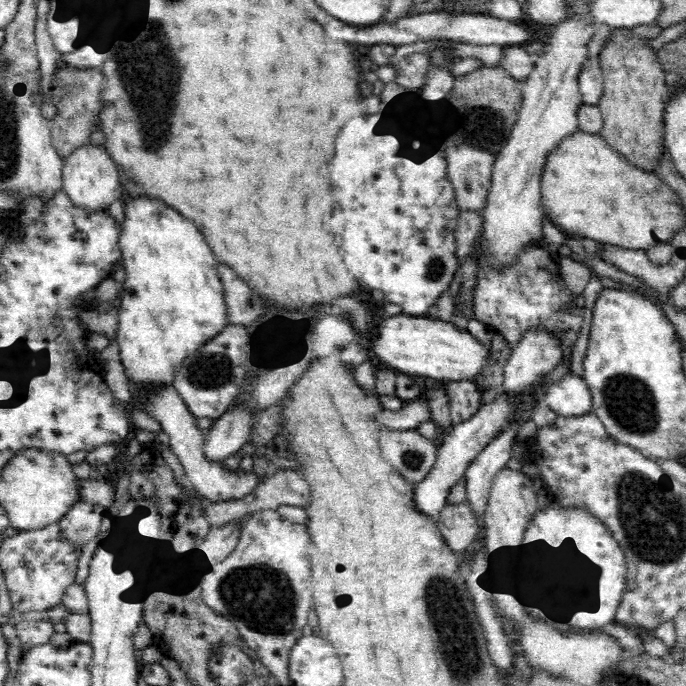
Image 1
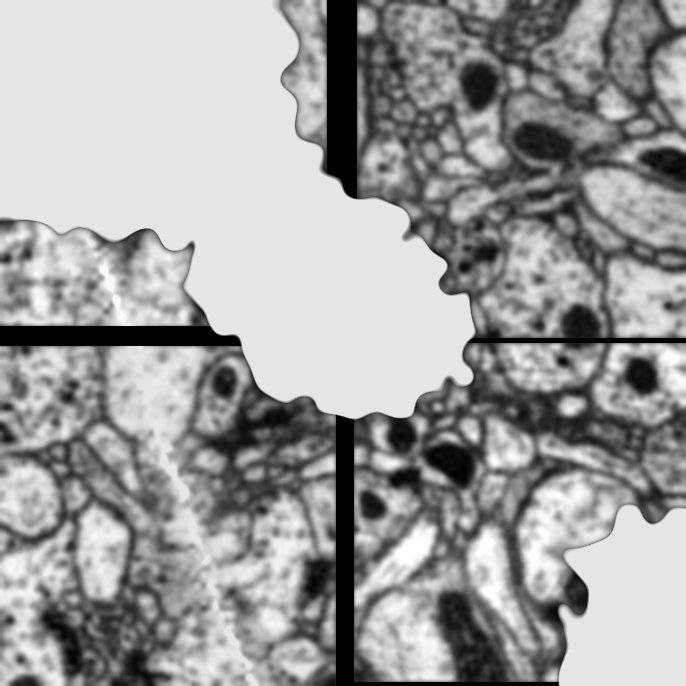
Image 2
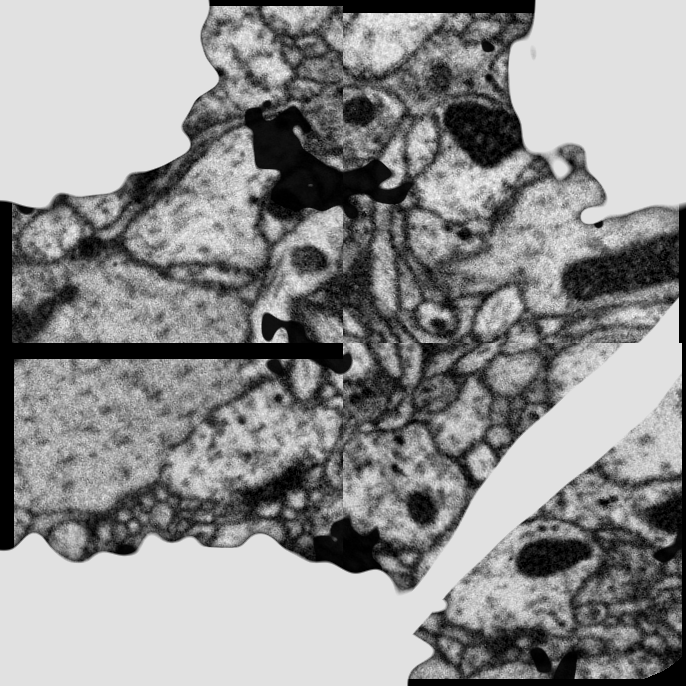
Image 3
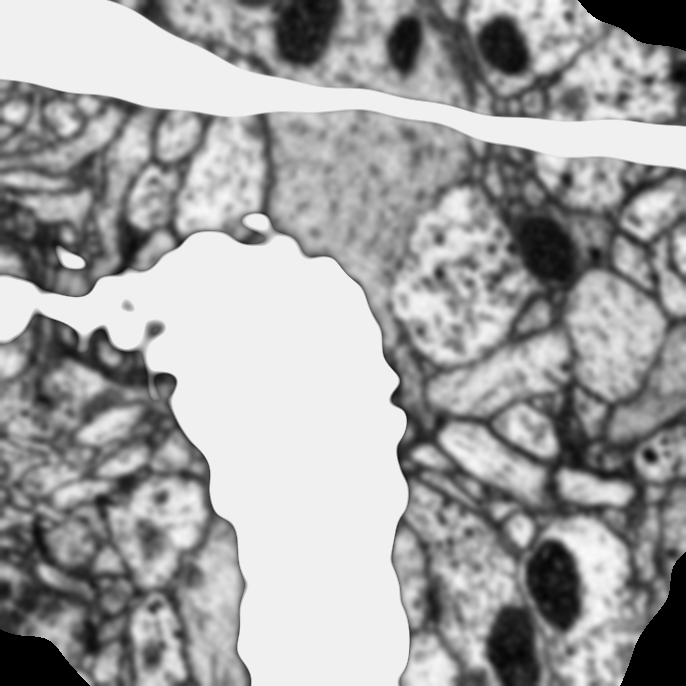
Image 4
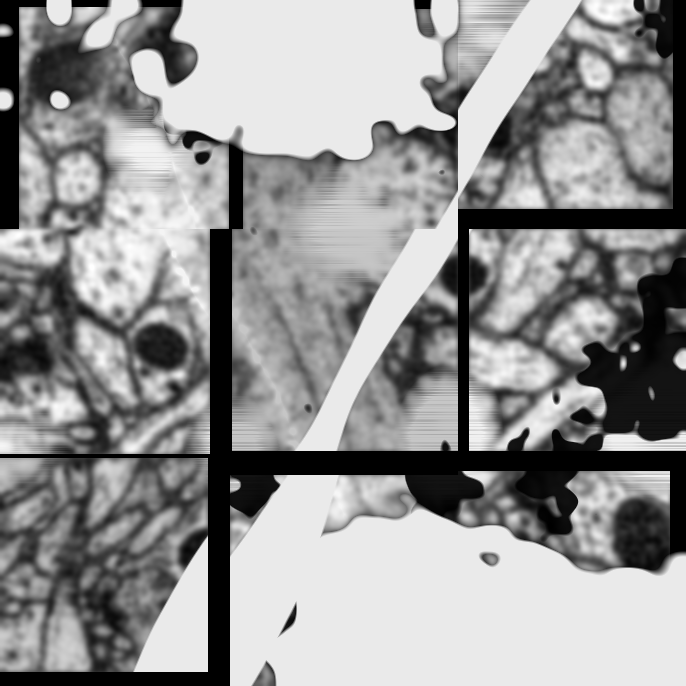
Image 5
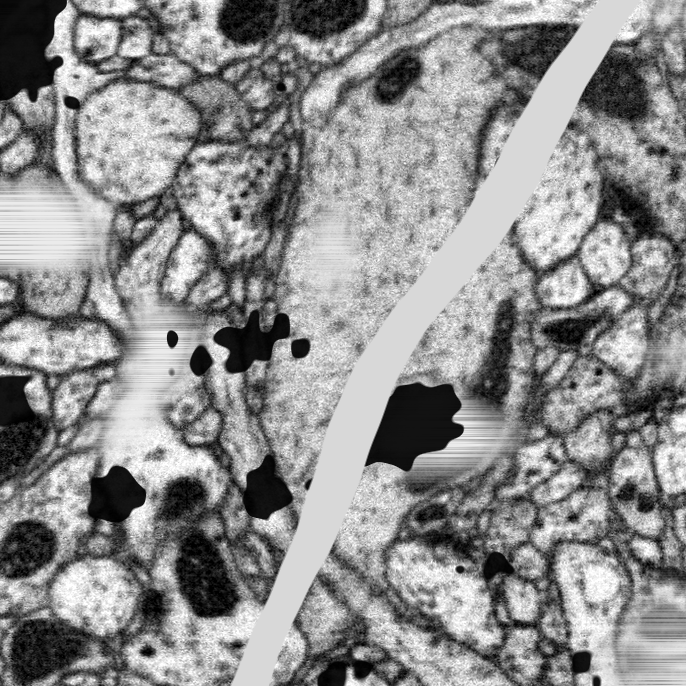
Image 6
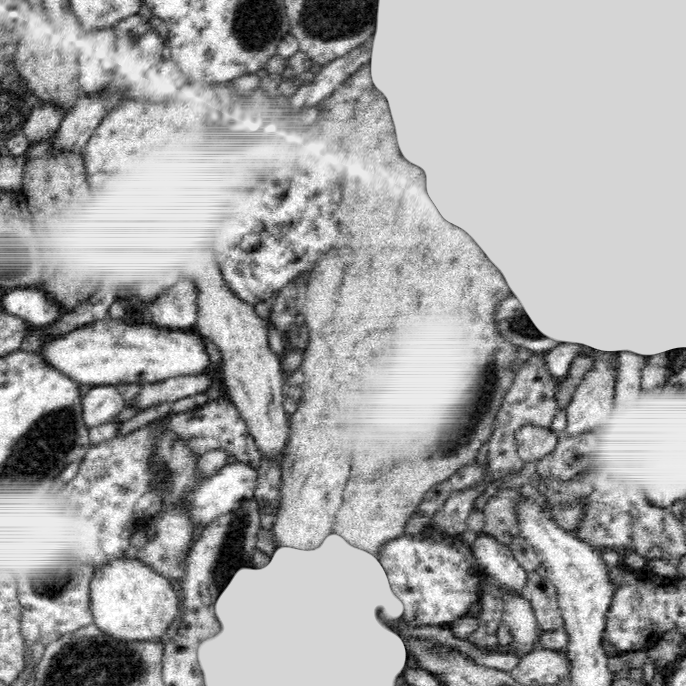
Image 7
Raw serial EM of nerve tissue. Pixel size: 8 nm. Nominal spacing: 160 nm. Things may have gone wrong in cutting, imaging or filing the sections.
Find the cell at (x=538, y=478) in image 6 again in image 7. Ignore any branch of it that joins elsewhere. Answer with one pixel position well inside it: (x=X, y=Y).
(x=534, y=443)

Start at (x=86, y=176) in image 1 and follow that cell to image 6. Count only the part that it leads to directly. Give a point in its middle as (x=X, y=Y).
(x=605, y=253)

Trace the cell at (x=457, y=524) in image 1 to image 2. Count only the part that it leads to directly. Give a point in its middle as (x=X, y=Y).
(x=492, y=487)

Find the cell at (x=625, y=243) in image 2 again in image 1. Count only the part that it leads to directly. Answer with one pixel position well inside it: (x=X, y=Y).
(x=662, y=280)

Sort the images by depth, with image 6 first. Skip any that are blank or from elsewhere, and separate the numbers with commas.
6, 7, 4, 5, 1, 3, 2

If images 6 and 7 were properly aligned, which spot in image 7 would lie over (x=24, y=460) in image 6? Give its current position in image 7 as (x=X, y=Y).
(x=49, y=471)

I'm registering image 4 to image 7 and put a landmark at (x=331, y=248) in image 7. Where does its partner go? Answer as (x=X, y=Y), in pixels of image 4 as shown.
(x=404, y=292)

